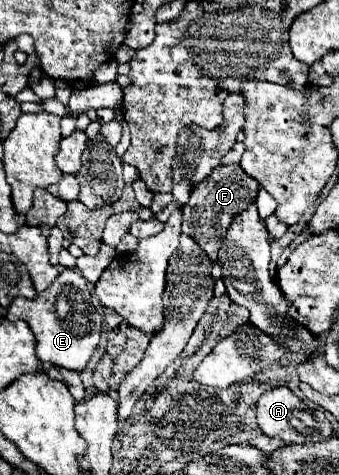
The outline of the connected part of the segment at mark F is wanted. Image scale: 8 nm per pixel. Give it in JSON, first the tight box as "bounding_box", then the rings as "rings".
{"bounding_box":[182,164,260,262],"rings":[[[238,164],[214,168],[214,174],[210,174],[210,180],[206,180],[206,184],[198,184],[198,188],[194,188],[194,192],[190,194],[190,204],[182,208],[182,214],[184,214],[182,232],[194,238],[194,242],[200,244],[200,248],[208,254],[208,258],[216,262],[218,248],[224,242],[232,220],[256,200],[258,190],[260,190],[258,182],[246,176],[246,172],[242,172]]]}

